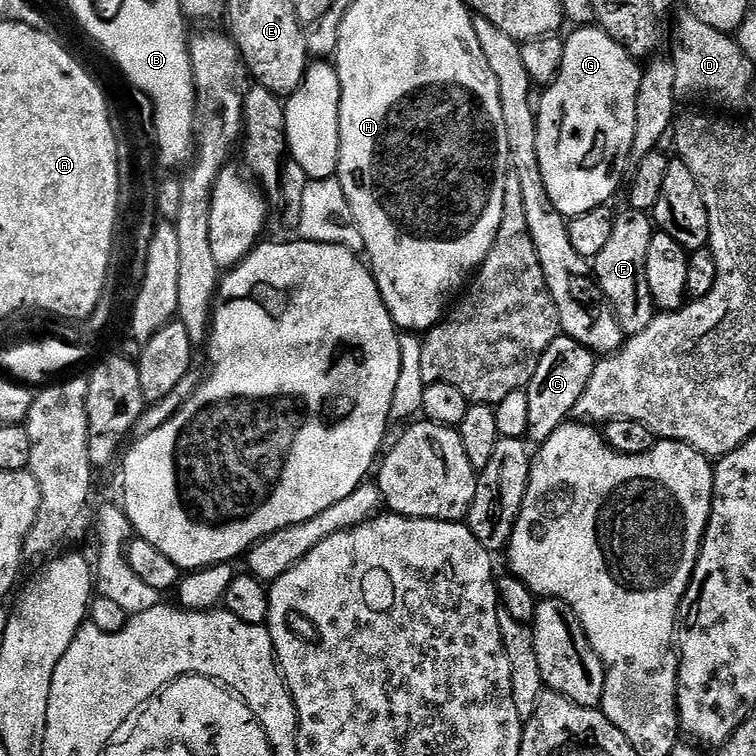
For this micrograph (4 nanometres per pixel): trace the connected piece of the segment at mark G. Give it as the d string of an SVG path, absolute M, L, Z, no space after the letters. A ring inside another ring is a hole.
M580 26L574 32L566 36L564 40L564 53L560 68L556 71L556 78L543 89L544 97L539 97L538 111L536 113L536 145L538 146L538 166L542 166L542 182L546 182L546 194L550 194L550 202L558 206L558 210L565 218L571 218L578 214L586 214L586 210L594 210L609 203L608 199L616 192L616 184L612 181L612 167L619 162L620 156L628 156L632 150L634 138L634 106L638 98L638 86L640 85L641 65L619 44L614 38L605 34L599 26Z

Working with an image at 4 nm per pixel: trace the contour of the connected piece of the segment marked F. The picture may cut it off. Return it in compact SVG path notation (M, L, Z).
M621 208L621 212L615 213L610 240L594 258L594 275L625 333L635 334L646 330L654 315L650 282L646 282L646 250L650 250L654 220L642 210Z

